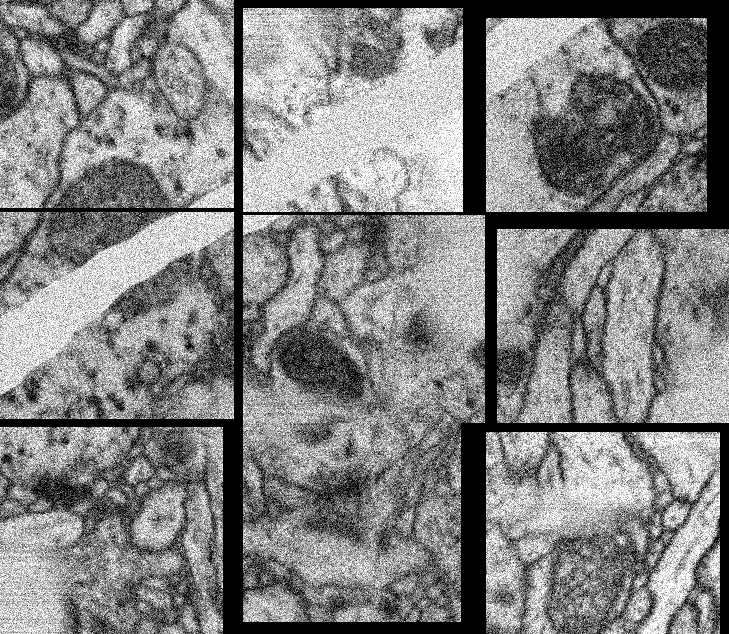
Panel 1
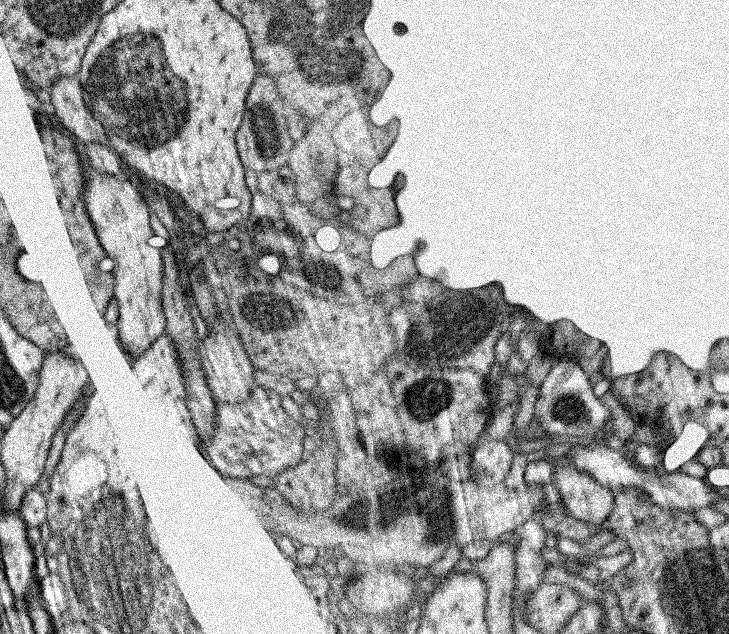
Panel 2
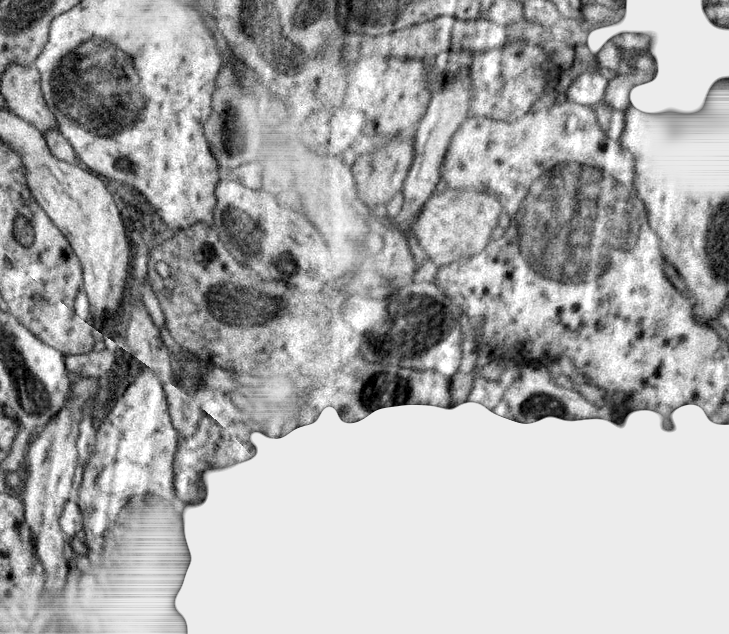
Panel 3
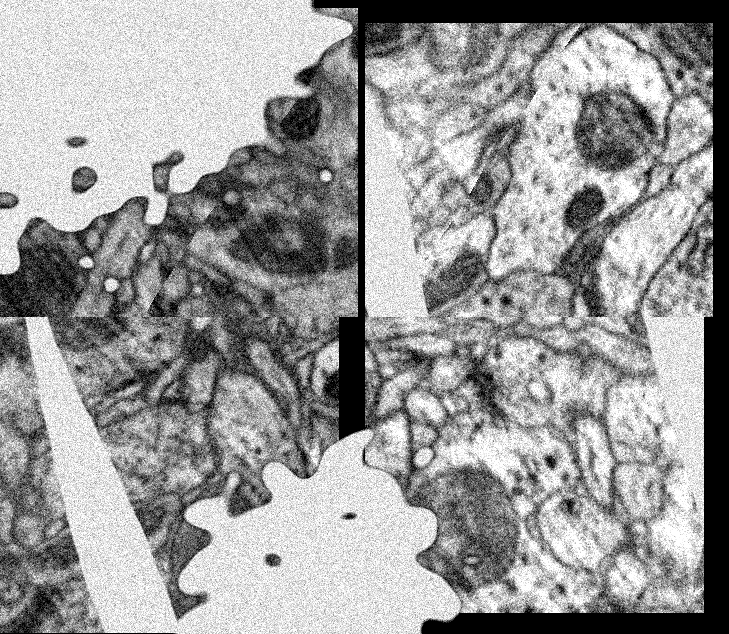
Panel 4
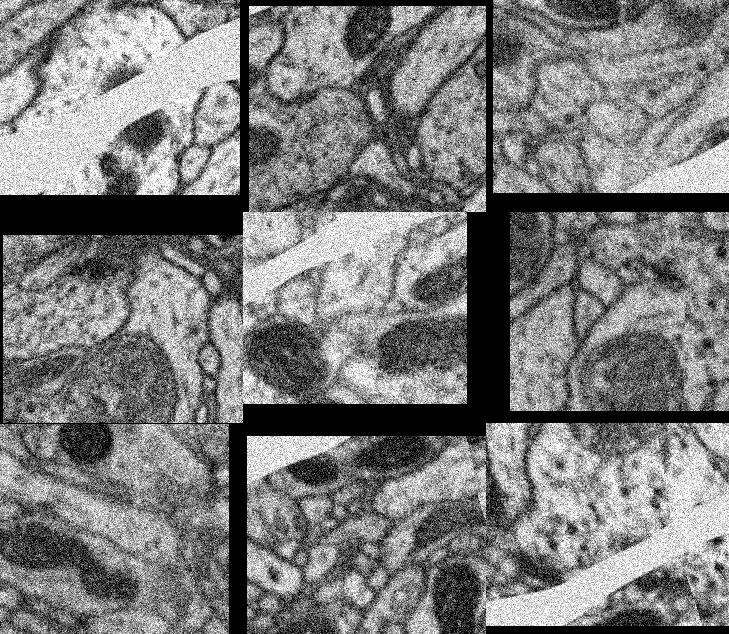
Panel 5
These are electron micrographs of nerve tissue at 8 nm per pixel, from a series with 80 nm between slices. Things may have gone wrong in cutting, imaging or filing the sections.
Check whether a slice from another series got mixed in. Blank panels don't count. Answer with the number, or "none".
none

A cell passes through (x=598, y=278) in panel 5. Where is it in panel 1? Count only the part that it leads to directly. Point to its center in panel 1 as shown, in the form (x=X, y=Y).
(x=40, y=59)

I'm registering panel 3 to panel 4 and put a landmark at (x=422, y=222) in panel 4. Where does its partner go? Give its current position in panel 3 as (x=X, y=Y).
(x=308, y=206)

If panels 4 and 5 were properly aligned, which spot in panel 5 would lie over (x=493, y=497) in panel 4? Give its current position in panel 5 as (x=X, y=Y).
(x=663, y=357)

